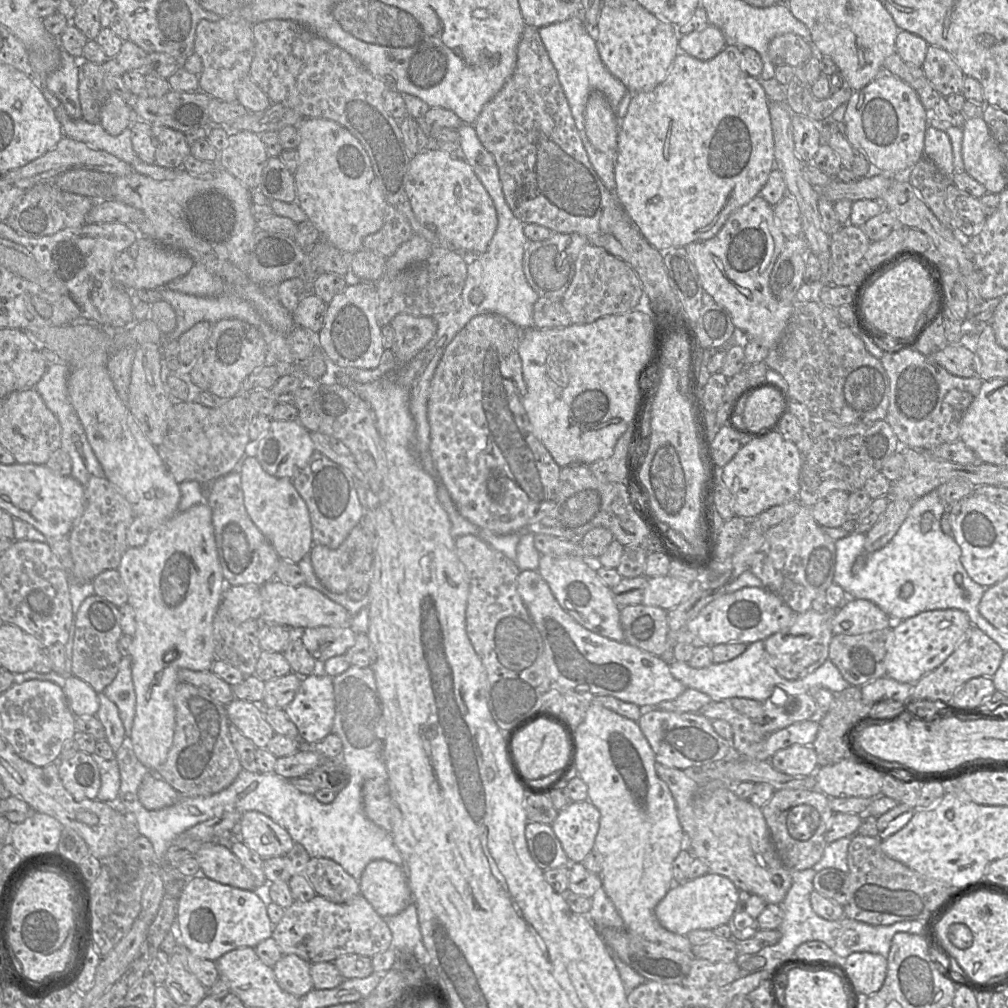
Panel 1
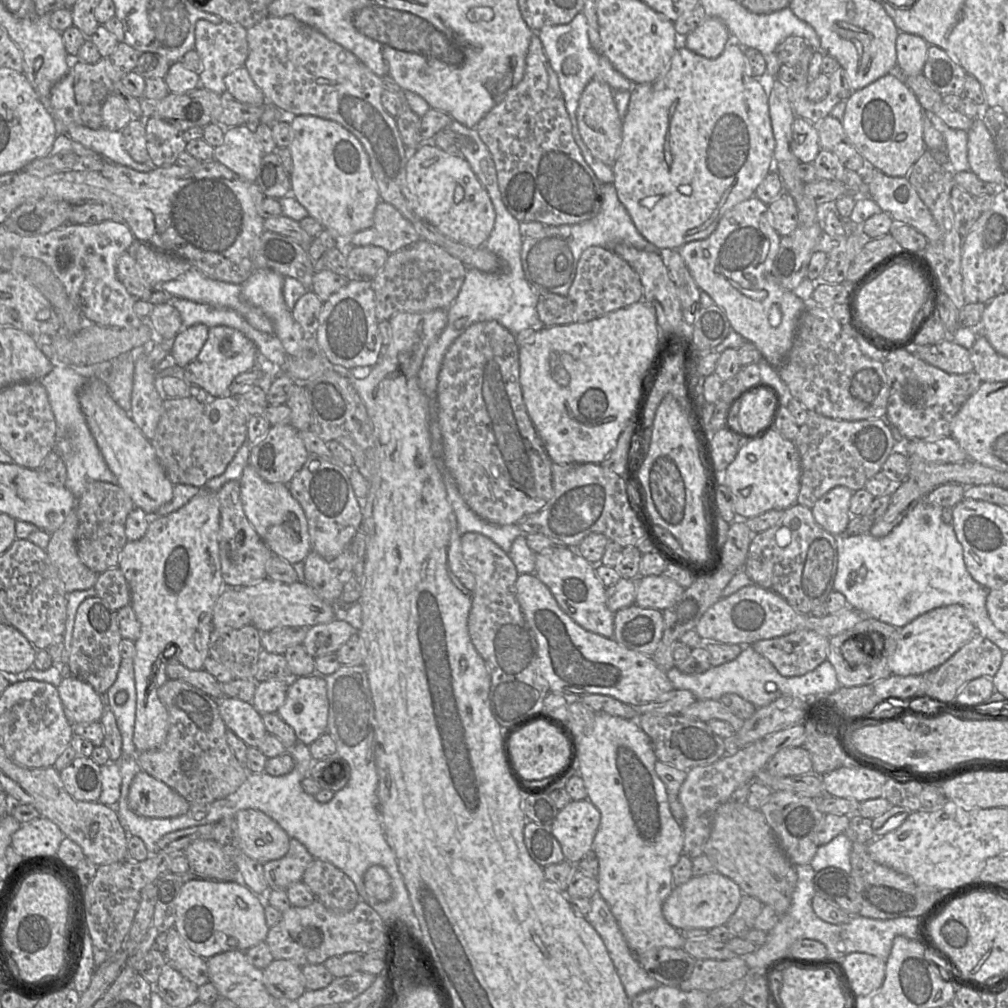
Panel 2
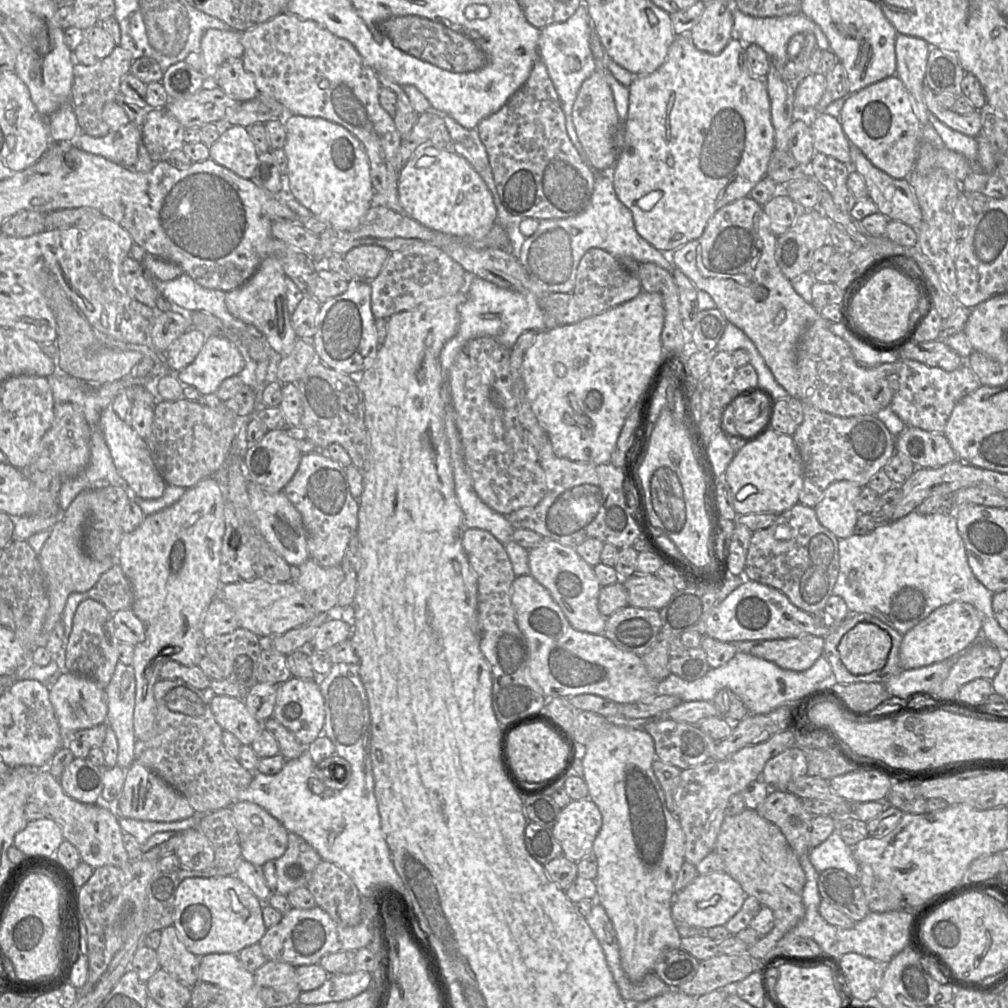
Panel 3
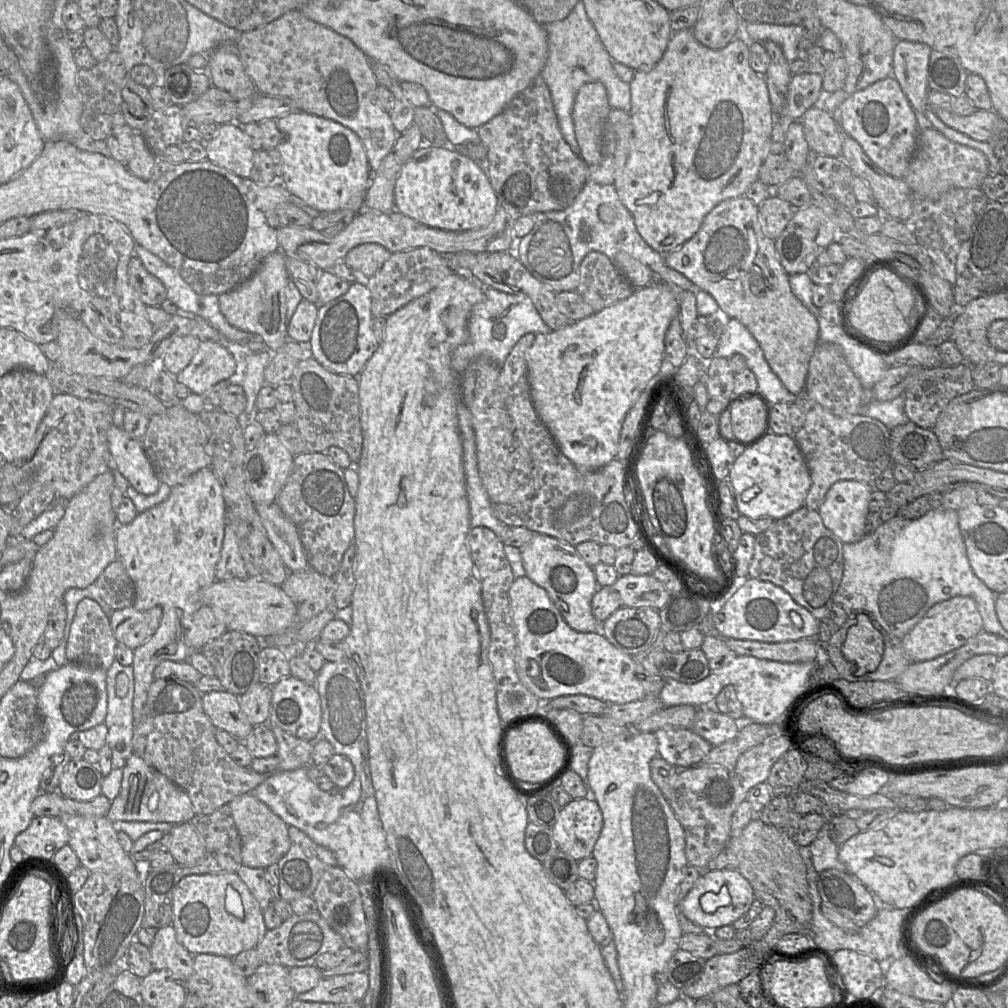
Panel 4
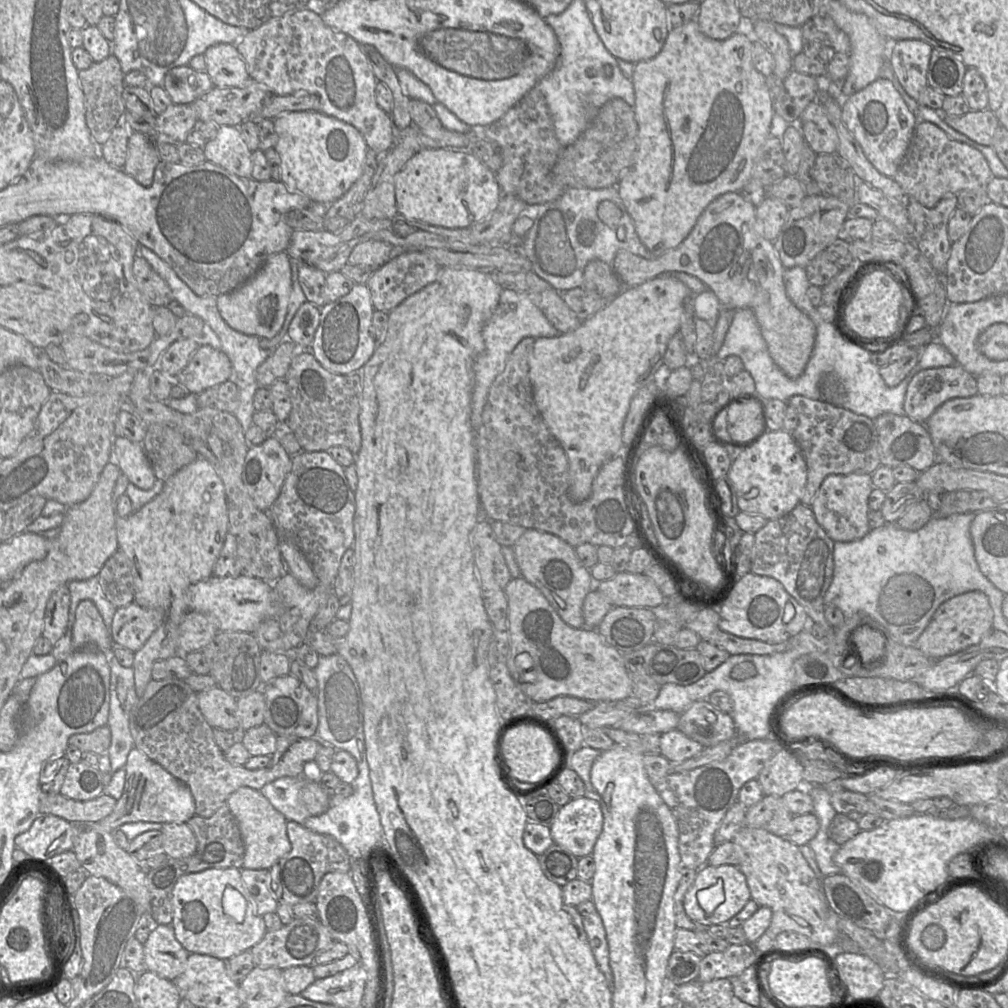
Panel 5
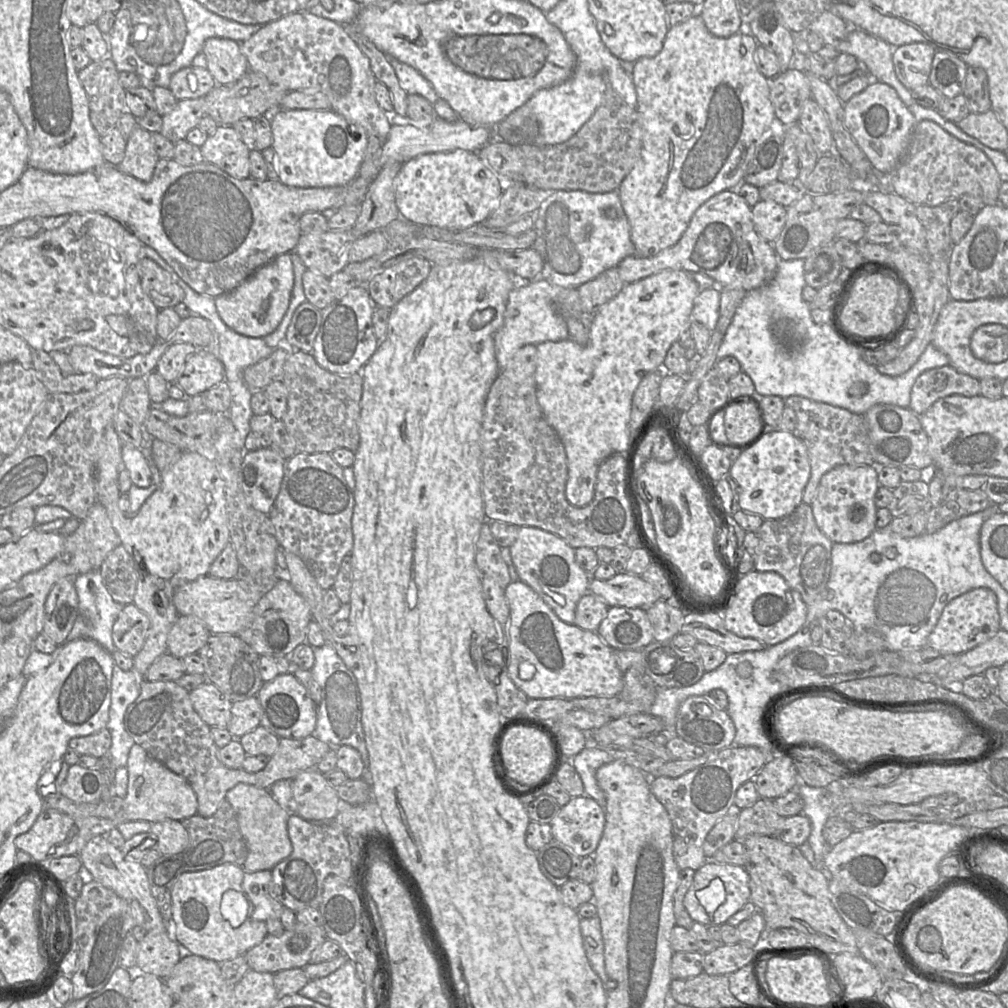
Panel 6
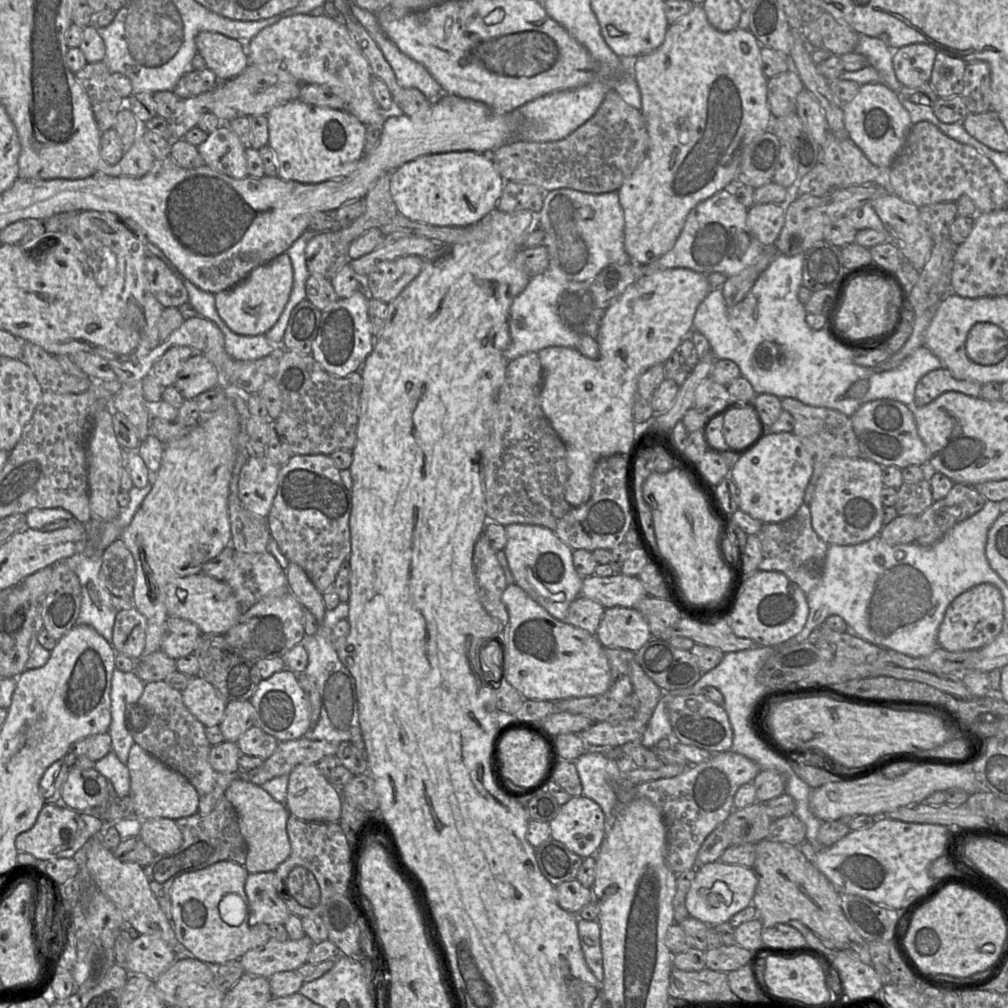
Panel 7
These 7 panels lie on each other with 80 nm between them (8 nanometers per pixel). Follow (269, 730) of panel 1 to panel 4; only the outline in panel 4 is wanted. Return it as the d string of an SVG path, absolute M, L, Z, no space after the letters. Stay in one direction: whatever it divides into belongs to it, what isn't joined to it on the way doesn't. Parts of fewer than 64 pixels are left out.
M213 691L202 696L205 714L218 730L225 730L243 742L254 726L242 712L239 697L226 691Z

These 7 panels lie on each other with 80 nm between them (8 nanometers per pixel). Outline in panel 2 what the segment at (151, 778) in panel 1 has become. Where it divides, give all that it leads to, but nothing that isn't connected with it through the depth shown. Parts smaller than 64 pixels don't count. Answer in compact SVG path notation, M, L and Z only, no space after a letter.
M143 770L131 782L128 805L136 814L151 818L178 817L190 808L184 797Z

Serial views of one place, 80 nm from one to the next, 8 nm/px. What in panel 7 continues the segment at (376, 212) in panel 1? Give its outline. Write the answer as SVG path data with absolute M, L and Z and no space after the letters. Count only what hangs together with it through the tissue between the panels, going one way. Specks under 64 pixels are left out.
M294 100L274 107L267 115L269 142L278 163L278 177L301 184L322 183L346 176L357 166L364 155L366 126L346 110L313 106Z

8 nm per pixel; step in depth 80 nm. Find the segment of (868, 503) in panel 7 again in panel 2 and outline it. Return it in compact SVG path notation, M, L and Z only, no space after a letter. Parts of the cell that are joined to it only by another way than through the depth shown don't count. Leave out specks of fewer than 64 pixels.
M845 486L828 491L811 508L815 521L830 534L843 536L852 517L849 511L852 495L853 491Z

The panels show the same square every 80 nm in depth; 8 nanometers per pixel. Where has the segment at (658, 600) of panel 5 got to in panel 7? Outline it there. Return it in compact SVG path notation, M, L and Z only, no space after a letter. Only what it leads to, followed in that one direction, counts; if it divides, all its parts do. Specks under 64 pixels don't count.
M619 572L609 577L583 577L581 595L607 609L616 606L631 608L648 594L638 576Z

